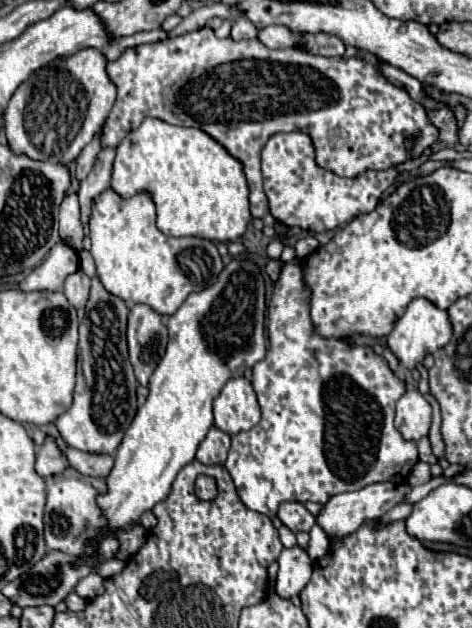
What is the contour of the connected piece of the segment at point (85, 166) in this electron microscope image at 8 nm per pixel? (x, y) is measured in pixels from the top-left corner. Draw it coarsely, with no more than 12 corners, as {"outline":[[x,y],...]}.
{"outline":[[100,137],[82,149],[76,159],[76,179],[82,179],[92,171],[96,155],[102,149]]}

